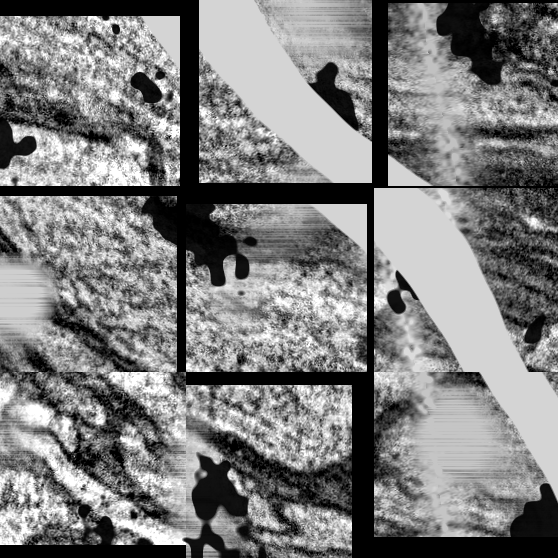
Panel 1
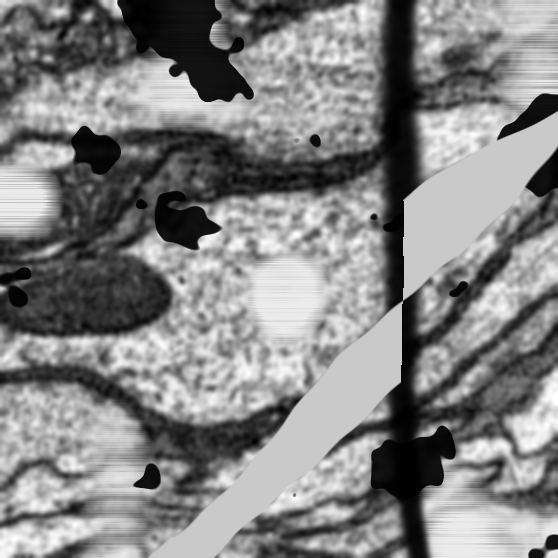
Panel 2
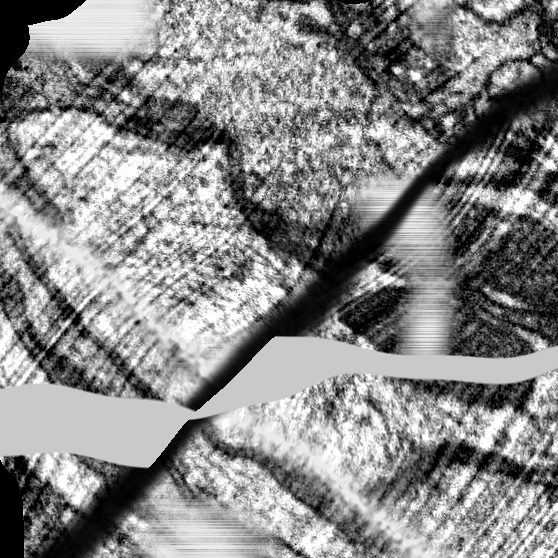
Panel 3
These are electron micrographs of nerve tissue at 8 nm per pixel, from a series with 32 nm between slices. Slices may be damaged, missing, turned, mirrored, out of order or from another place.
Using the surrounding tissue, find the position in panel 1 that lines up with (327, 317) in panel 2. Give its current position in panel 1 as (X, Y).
(211, 359)

